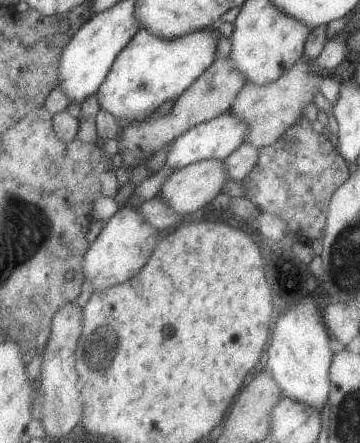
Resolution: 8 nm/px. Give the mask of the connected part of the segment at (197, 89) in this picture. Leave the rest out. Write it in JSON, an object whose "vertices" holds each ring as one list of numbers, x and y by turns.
{"vertices":[[229,57,215,59,181,94,176,98,171,110,163,117,155,120,133,122,121,132,118,142,118,154,121,155,123,166,137,166,139,163,145,163,146,160,160,146,169,142,187,129,196,124,211,120,221,113,228,112,230,106,241,90,241,87,247,83,246,78,240,75,232,60]]}

